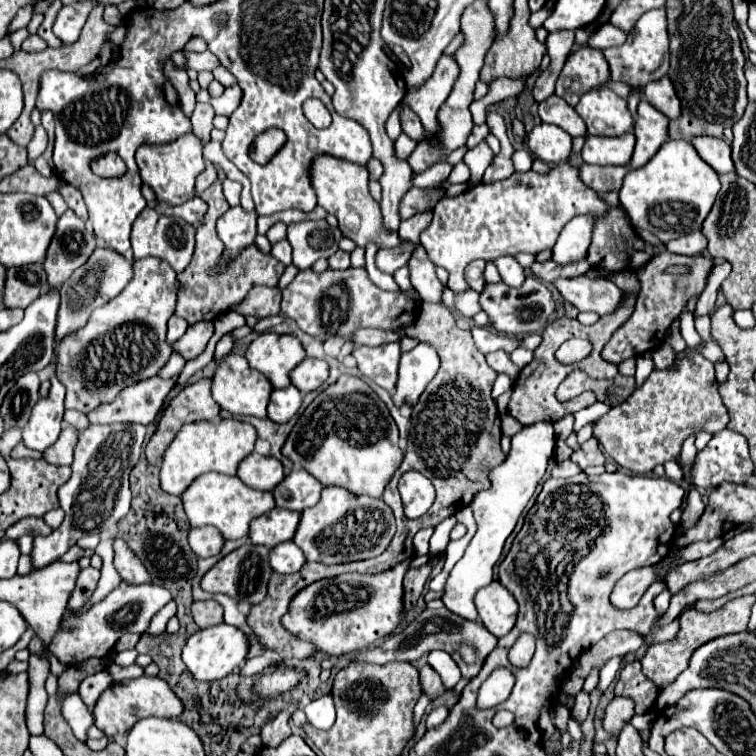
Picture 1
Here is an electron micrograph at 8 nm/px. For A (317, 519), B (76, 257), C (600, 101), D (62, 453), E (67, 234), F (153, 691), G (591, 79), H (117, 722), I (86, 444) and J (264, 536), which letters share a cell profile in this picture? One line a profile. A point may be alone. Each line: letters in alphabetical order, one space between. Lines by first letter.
A
B E
C
D
F H
G
I
J

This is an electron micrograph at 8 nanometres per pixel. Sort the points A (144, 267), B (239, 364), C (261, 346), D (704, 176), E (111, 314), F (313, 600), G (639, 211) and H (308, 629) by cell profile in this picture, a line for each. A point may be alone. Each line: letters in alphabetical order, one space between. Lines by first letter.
A E
B
C
D G
F H

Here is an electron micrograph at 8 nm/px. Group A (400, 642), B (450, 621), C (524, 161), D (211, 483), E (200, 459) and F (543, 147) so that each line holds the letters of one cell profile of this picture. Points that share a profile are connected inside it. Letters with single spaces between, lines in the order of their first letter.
A B
C
D
E
F

